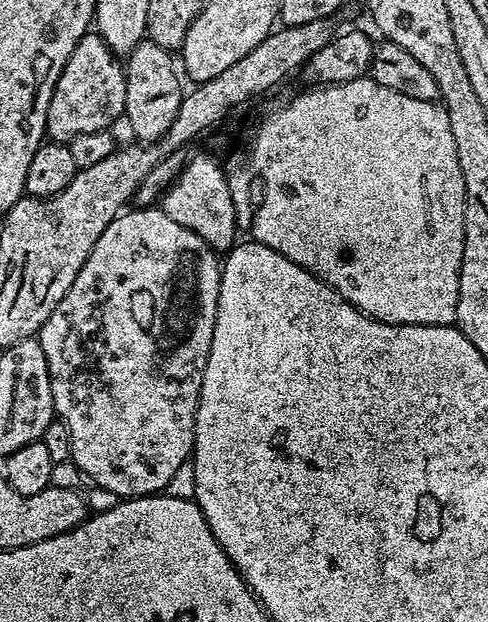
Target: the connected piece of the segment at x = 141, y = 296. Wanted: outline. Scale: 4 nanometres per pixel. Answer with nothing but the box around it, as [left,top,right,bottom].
[39,208,223,499]

